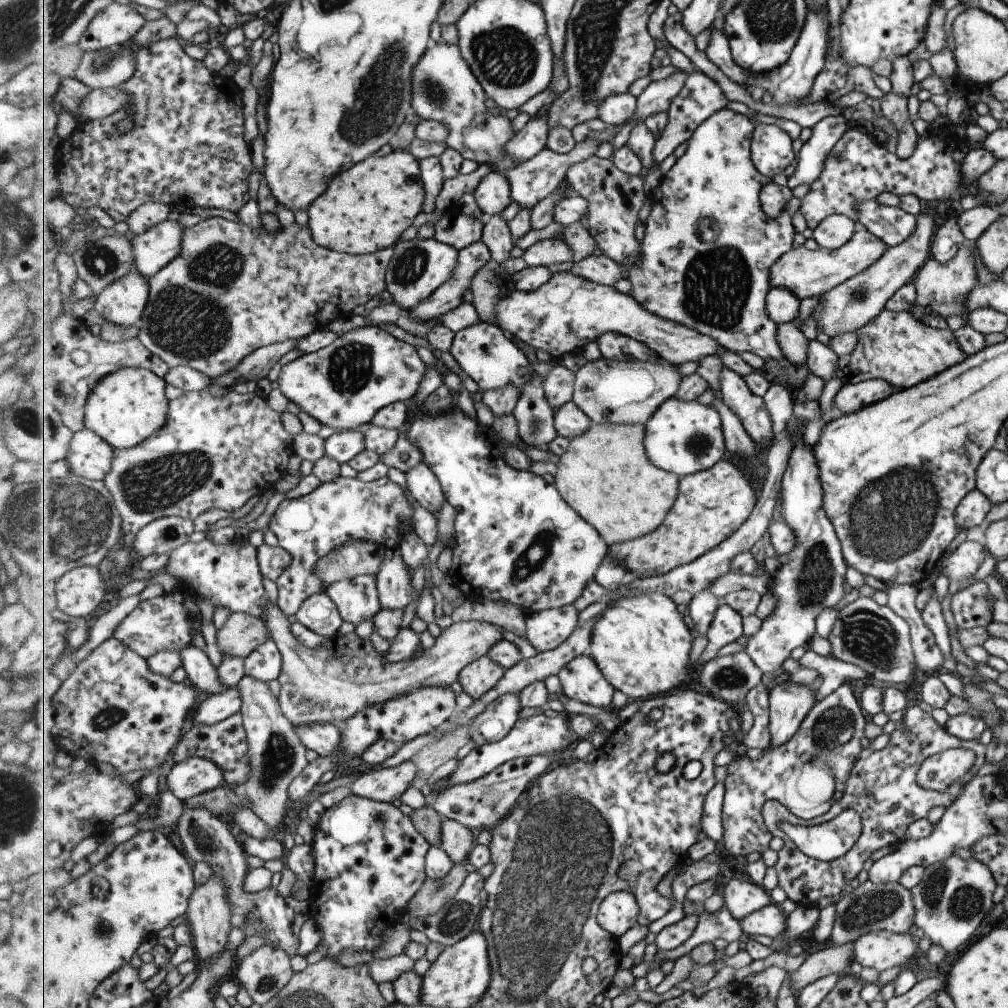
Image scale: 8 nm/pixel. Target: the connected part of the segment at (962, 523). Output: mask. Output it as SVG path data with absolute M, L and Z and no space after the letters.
M973 488L957 503L953 513L954 523L959 531L979 526L991 507L990 500Z

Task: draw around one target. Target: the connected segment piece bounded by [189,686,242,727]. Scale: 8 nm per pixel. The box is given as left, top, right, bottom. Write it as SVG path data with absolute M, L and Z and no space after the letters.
M238 686L226 688L216 695L207 696L195 710L189 726L216 725L242 710L242 698Z

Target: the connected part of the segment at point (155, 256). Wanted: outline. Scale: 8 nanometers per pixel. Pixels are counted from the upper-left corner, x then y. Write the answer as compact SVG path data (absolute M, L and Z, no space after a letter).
M166 220L146 233L129 238L133 241L135 270L150 279L180 255L185 228L179 221Z

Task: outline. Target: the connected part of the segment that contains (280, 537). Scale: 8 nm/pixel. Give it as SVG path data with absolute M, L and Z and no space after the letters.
M358 476L341 477L328 483L321 483L314 491L298 499L284 499L271 516L267 526L276 536L277 545L291 554L289 568L277 578L276 603L285 611L285 615L297 614L307 598L326 592L328 586L316 574L317 563L332 550L352 540L367 539L387 547L399 547L402 542L402 530L412 524L412 512L415 505L404 488L393 482L388 476L366 483Z

